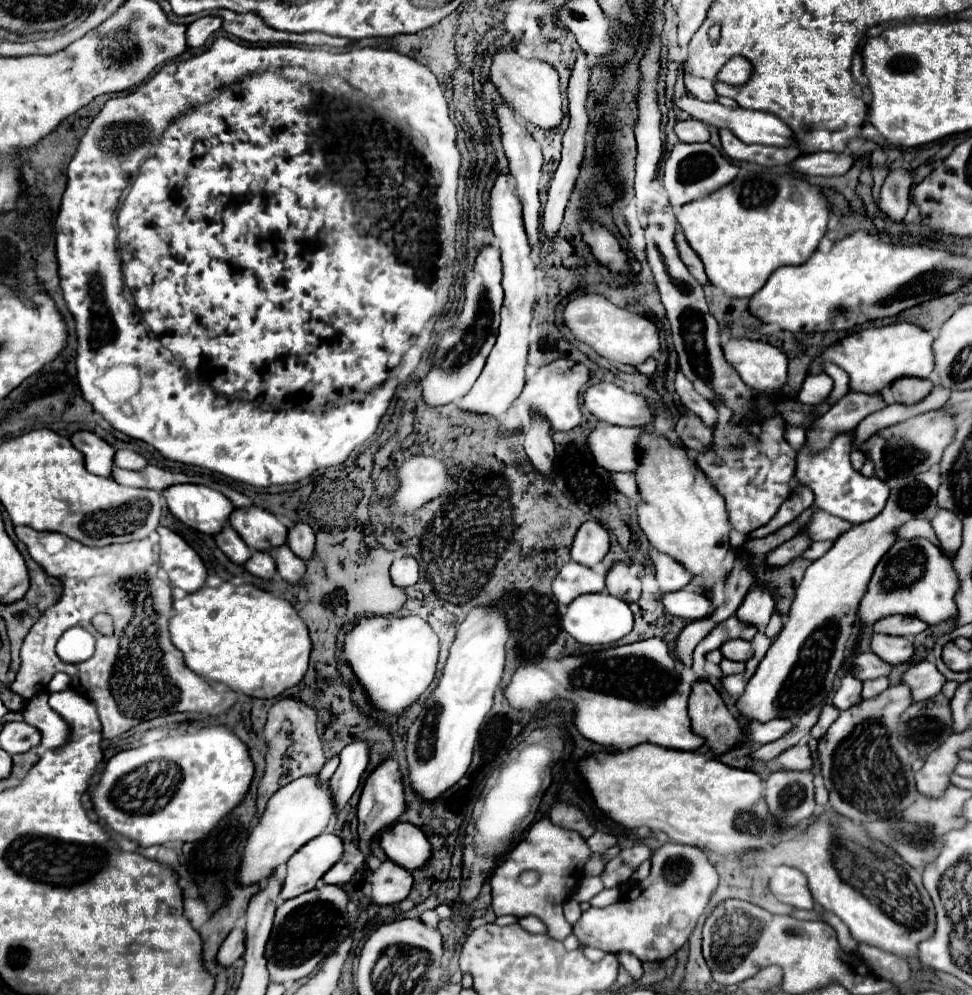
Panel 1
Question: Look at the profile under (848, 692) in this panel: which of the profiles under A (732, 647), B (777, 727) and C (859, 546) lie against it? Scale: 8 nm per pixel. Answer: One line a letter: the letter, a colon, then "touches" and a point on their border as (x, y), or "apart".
A: apart
B: apart
C: touches (834, 688)

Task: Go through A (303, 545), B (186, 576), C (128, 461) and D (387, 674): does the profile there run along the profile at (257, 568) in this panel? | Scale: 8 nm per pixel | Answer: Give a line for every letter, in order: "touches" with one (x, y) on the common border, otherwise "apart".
A: apart
B: apart
C: apart
D: apart

